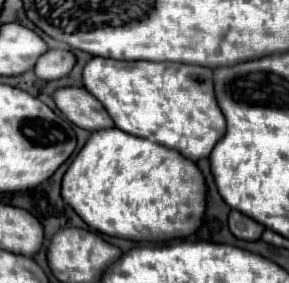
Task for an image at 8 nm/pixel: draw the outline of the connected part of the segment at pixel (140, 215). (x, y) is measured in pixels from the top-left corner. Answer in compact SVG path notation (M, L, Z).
M117 127L91 133L83 149L71 161L61 179L63 201L95 231L123 237L133 241L167 241L175 237L187 237L201 225L205 213L205 183L203 175L193 161L179 151L129 135Z

